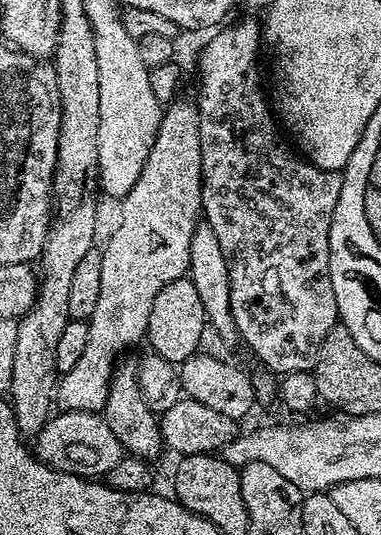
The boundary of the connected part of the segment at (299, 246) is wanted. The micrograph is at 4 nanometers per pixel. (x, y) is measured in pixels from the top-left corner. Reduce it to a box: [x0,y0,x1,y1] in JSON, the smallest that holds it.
[194,19,344,374]

